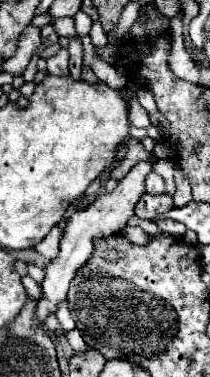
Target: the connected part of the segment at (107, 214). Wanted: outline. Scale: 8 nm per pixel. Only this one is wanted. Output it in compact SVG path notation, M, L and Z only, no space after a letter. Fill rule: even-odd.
M138 163L136 167L130 169L130 173L118 183L118 187L112 193L102 193L92 205L88 205L82 211L76 211L68 221L66 227L62 231L62 239L60 239L60 253L58 259L52 259L50 265L44 269L46 277L42 281L42 289L46 293L44 299L40 299L38 309L36 309L36 319L40 323L44 323L44 319L48 317L48 313L56 311L56 303L58 301L66 301L66 291L70 287L70 281L74 279L78 267L82 267L82 263L86 263L86 259L92 255L94 251L94 237L102 237L102 235L110 235L116 231L126 229L126 221L134 215L134 207L138 203L138 199L146 193L146 185L144 179L146 175L152 171L152 163Z

